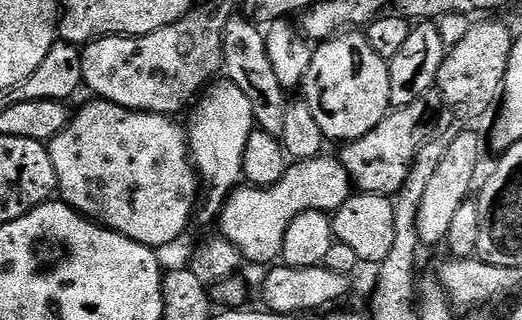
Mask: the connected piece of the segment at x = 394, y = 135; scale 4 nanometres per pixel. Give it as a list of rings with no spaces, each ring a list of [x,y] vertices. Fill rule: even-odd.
[[[427,102],[411,103],[408,107],[398,107],[389,110],[384,120],[366,137],[358,137],[352,143],[345,143],[339,148],[338,160],[344,167],[349,179],[365,195],[395,196],[396,190],[404,184],[408,169],[416,149],[422,142],[426,131],[424,114],[427,113]]]

